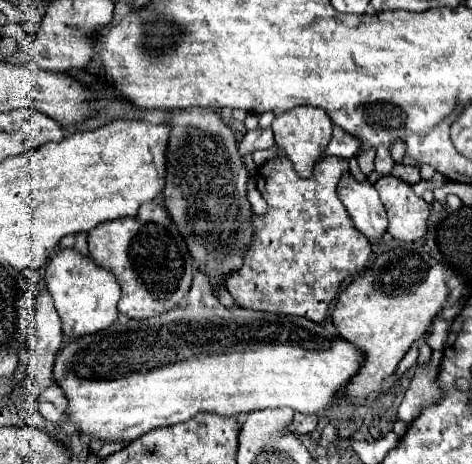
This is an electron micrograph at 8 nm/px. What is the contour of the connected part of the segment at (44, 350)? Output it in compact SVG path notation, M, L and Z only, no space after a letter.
M48 289L40 291L38 307L34 309L34 313L38 321L38 327L36 327L38 341L36 341L34 353L30 353L30 367L32 367L34 383L26 383L24 387L24 395L30 401L36 401L40 397L40 391L46 389L50 383L54 383L52 365L64 337L62 323L60 323L58 311L54 307L54 299Z

